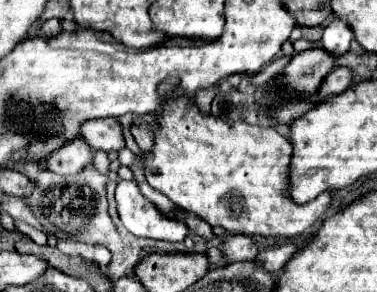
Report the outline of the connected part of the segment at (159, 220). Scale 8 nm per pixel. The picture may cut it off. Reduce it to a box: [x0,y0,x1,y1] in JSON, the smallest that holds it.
[116,180,188,242]

